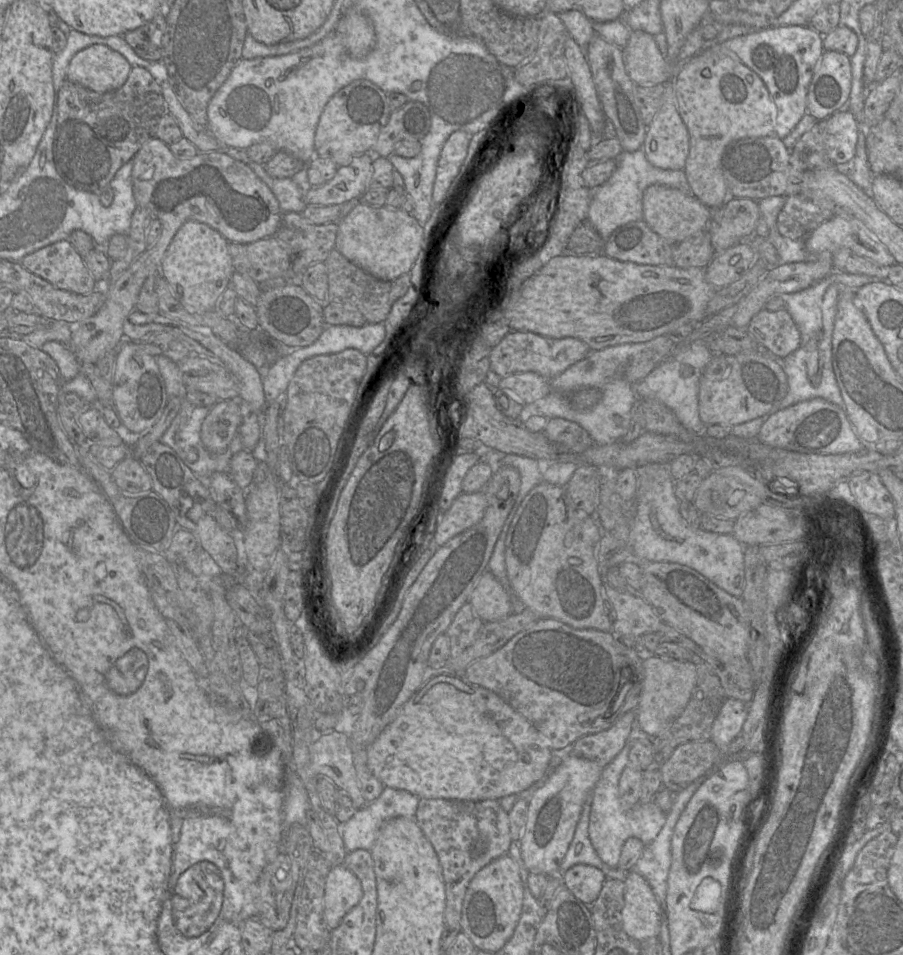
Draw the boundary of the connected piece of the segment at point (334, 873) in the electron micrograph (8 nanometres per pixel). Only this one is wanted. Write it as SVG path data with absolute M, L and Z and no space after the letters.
M343 864L332 866L324 892L324 918L331 930L339 926L343 917L359 903L362 896L363 889L358 877Z

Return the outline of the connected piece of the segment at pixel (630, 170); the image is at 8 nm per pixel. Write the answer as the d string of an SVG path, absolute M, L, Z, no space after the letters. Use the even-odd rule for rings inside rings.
M642 148L632 152L623 150L615 160L616 170L611 177L596 189L591 189L588 211L588 221L605 241L620 226L643 219L643 194L647 187L658 184L690 193L683 170L665 170L653 166Z

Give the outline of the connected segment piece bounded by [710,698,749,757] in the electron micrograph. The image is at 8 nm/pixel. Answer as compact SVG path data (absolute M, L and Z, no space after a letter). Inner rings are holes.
M726 698L713 723L711 739L723 755L732 741L742 732L748 715L748 704L738 699Z

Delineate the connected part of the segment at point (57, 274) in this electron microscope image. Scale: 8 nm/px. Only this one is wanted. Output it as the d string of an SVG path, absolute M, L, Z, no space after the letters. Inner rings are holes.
M61 240L27 254L20 264L61 290L87 295L98 287L83 257L69 240Z

